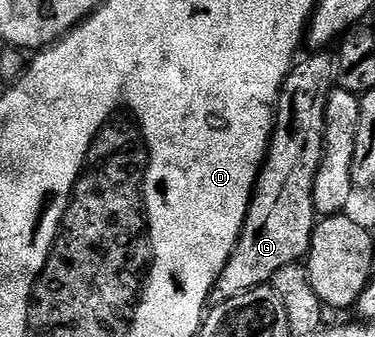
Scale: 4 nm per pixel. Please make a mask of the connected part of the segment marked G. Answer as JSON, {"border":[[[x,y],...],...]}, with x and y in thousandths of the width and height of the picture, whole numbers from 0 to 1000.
{"border":[[[835,151],[821,160],[827,169],[805,166],[755,246],[728,353],[728,409],[717,415],[707,484],[696,493],[696,516],[685,522],[675,602],[664,614],[664,644],[653,653],[653,682],[643,688],[643,706],[621,736],[611,777],[595,792],[589,825],[563,864],[557,887],[568,905],[605,899],[605,887],[627,887],[627,875],[648,875],[672,858],[715,849],[733,804],[795,783],[821,754],[835,706],[835,671],[851,644],[845,620],[835,611],[835,558],[840,519],[867,457],[872,294],[893,261],[893,181],[872,160],[867,151]]]}

